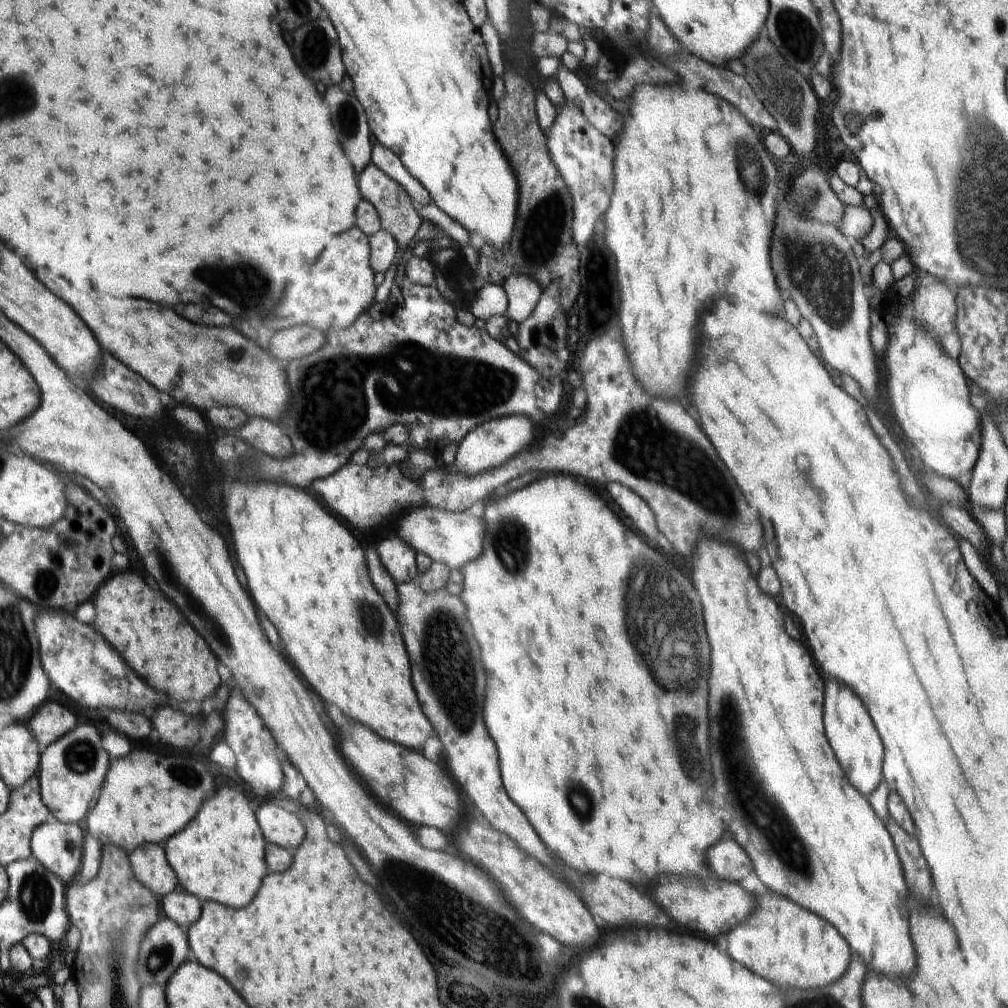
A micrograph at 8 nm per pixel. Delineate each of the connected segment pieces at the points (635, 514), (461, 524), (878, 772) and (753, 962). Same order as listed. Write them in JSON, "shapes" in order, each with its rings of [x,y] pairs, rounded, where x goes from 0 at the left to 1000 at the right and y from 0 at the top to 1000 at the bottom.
{"shapes":[[[[611,478],[603,479],[601,484],[603,484],[605,492],[613,498],[613,502],[621,508],[621,512],[627,516],[629,522],[631,522],[637,530],[643,532],[645,536],[655,534],[655,532],[653,532],[655,528],[647,505],[629,486],[625,486],[623,482]]],[[[479,499],[471,500],[464,506],[455,509],[447,509],[438,505],[432,505],[429,503],[415,503],[409,506],[404,506],[394,512],[393,516],[393,533],[399,534],[411,548],[417,548],[417,550],[423,550],[427,552],[430,558],[438,558],[442,560],[446,565],[454,565],[466,558],[466,556],[472,556],[478,546],[480,546],[480,526],[482,526],[482,520],[480,520],[480,514],[478,514]]],[[[821,675],[819,677],[819,696],[817,696],[817,718],[819,718],[819,730],[823,734],[823,740],[827,742],[827,748],[837,762],[841,774],[847,778],[847,782],[861,790],[869,784],[875,774],[875,752],[877,742],[873,736],[873,730],[863,714],[861,704],[855,700],[853,692],[841,685],[839,681]]],[[[765,884],[747,888],[754,897],[752,907],[746,905],[744,915],[736,915],[736,919],[732,917],[722,925],[722,946],[728,952],[736,954],[750,966],[756,966],[756,970],[762,971],[768,975],[768,978],[785,978],[786,981],[808,982],[813,978],[821,978],[833,972],[841,964],[845,952],[843,939],[837,930],[820,913]]]]}

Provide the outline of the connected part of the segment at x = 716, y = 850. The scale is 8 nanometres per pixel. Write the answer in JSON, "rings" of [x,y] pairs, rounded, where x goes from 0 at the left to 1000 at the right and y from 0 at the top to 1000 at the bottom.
{"rings":[[[717,828],[710,837],[702,841],[700,859],[708,869],[727,876],[738,873],[746,865],[742,847],[722,828]]]}

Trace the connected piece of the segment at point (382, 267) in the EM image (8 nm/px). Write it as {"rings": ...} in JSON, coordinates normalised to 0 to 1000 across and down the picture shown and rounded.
{"rings":[[[375,228],[366,235],[366,259],[371,272],[381,272],[397,250],[391,234],[383,228]]]}

